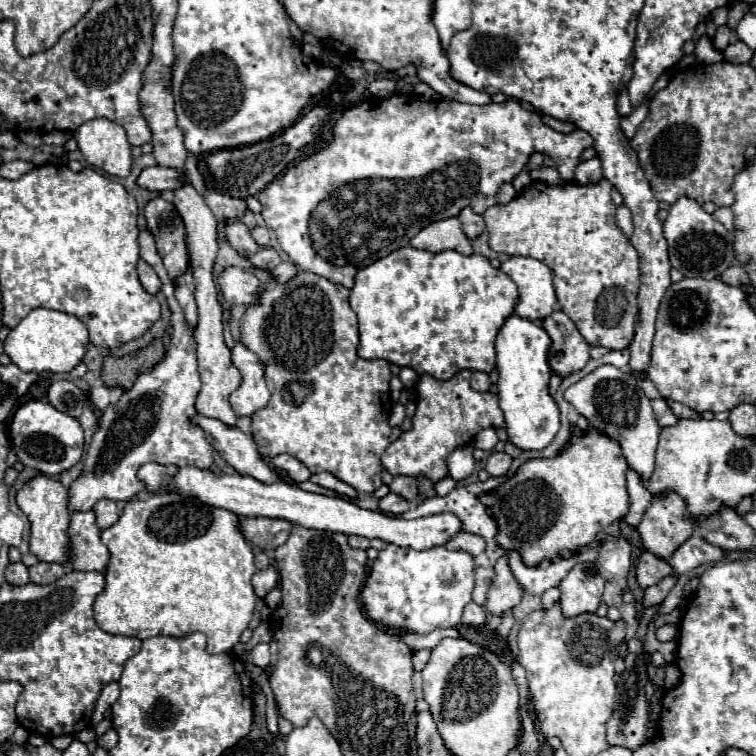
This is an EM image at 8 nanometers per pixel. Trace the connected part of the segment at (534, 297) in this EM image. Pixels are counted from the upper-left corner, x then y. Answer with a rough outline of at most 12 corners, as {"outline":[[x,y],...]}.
{"outline":[[532,257],[500,267],[518,287],[516,315],[542,321],[556,309],[554,273]]}

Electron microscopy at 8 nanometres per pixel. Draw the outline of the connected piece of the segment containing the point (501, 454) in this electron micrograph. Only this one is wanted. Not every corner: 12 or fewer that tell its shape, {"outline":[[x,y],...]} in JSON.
{"outline":[[492,451],[486,459],[490,475],[506,475],[512,457]]}

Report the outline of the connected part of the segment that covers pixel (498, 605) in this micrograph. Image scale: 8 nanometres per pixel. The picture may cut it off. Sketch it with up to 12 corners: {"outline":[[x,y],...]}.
{"outline":[[508,557],[494,565],[484,609],[504,615],[520,603],[524,589],[514,579]]}

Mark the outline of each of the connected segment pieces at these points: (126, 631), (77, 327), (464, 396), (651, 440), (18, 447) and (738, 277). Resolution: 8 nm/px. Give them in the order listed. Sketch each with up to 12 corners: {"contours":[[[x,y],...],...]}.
{"contours":[[[136,497],[102,531],[102,631],[240,641],[258,569],[232,511]],[[32,309],[4,353],[22,371],[68,373],[88,329],[62,311]],[[470,371],[418,381],[412,429],[382,455],[392,475],[448,475],[446,457],[504,425]],[[612,365],[564,391],[652,475],[660,425],[632,373]],[[44,401],[20,405],[10,445],[46,475],[84,453],[78,419]],[[732,265],[722,273],[726,285],[748,285],[748,273],[740,265]]]}

